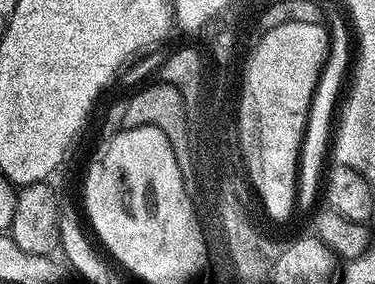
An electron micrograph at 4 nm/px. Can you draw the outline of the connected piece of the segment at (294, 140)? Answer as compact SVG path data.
M321 21L313 22L282 22L278 26L269 27L262 39L253 43L248 60L248 92L250 93L250 106L258 113L258 126L256 122L256 194L262 197L262 206L266 214L274 222L282 222L290 213L296 210L296 199L298 197L298 172L299 158L301 156L302 141L305 138L306 125L308 124L310 102L313 100L314 90L317 88L318 78L321 76L331 46L331 31L320 24Z

